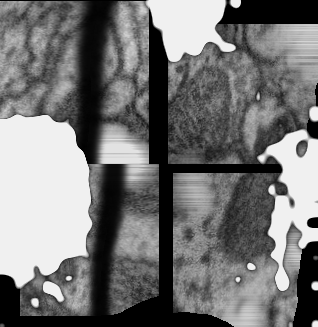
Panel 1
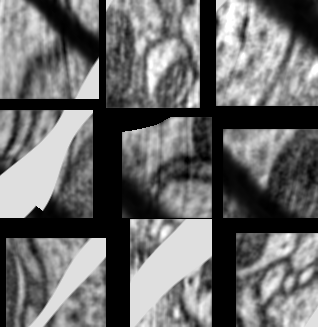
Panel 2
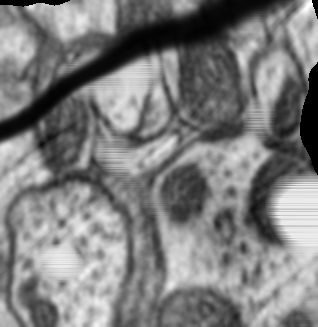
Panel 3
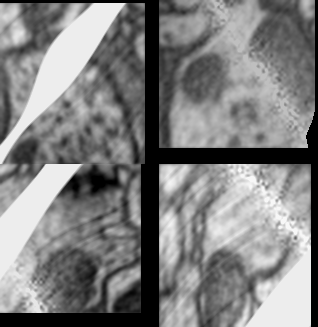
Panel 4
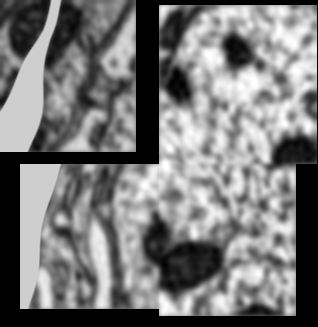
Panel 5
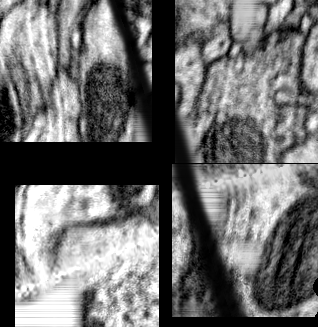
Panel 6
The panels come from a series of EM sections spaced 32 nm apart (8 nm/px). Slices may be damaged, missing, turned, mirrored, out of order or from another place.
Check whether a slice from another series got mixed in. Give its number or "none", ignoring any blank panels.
5

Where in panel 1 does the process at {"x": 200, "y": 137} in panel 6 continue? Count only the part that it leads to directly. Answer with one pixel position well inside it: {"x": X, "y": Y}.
{"x": 174, "y": 74}

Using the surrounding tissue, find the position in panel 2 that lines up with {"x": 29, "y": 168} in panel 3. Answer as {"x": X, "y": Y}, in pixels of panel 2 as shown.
{"x": 36, "y": 29}

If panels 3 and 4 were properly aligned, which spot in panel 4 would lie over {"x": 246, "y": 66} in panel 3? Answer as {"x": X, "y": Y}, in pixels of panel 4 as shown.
{"x": 103, "y": 274}

